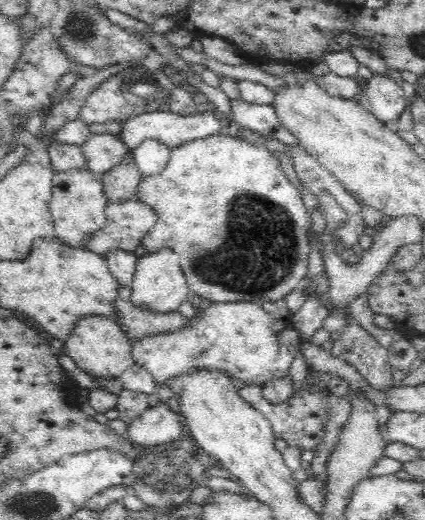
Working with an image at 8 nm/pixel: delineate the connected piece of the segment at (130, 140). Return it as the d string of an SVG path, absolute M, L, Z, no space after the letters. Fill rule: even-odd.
M151 111L150 113L138 114L131 116L122 122L121 134L119 138L129 150L137 148L143 141L153 139L161 142L165 146L173 149L181 146L186 142L197 139L207 138L218 132L228 131L228 127L224 127L222 121L212 111L195 113L190 115L175 114L173 111Z

